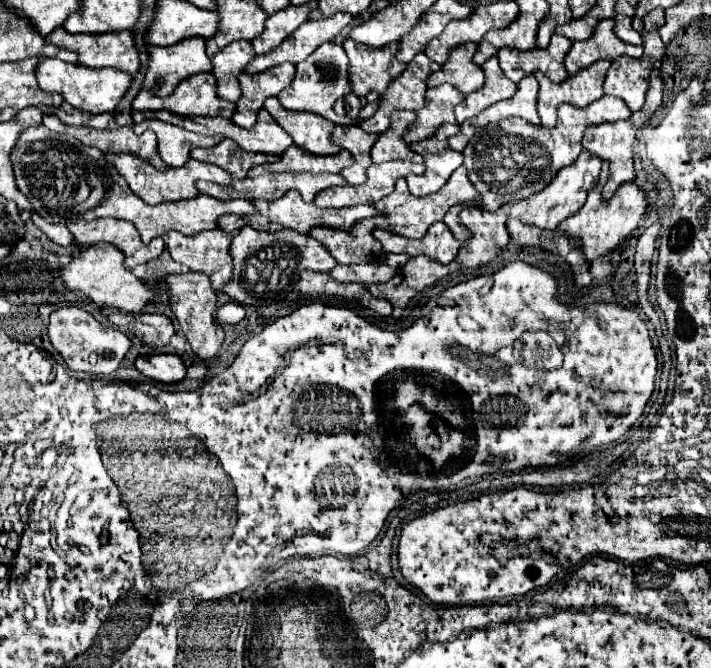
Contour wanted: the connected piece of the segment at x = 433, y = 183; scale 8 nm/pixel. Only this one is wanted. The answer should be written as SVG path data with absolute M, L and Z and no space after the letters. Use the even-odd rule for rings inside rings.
M442 124L440 132L436 136L422 140L418 144L412 144L412 148L424 156L424 164L426 164L424 174L406 176L408 188L414 196L434 194L434 190L440 190L440 186L444 186L448 182L450 174L458 166L462 166L464 156L460 152L450 150L450 146L448 146L448 138L458 134L458 130L460 130L458 124Z

